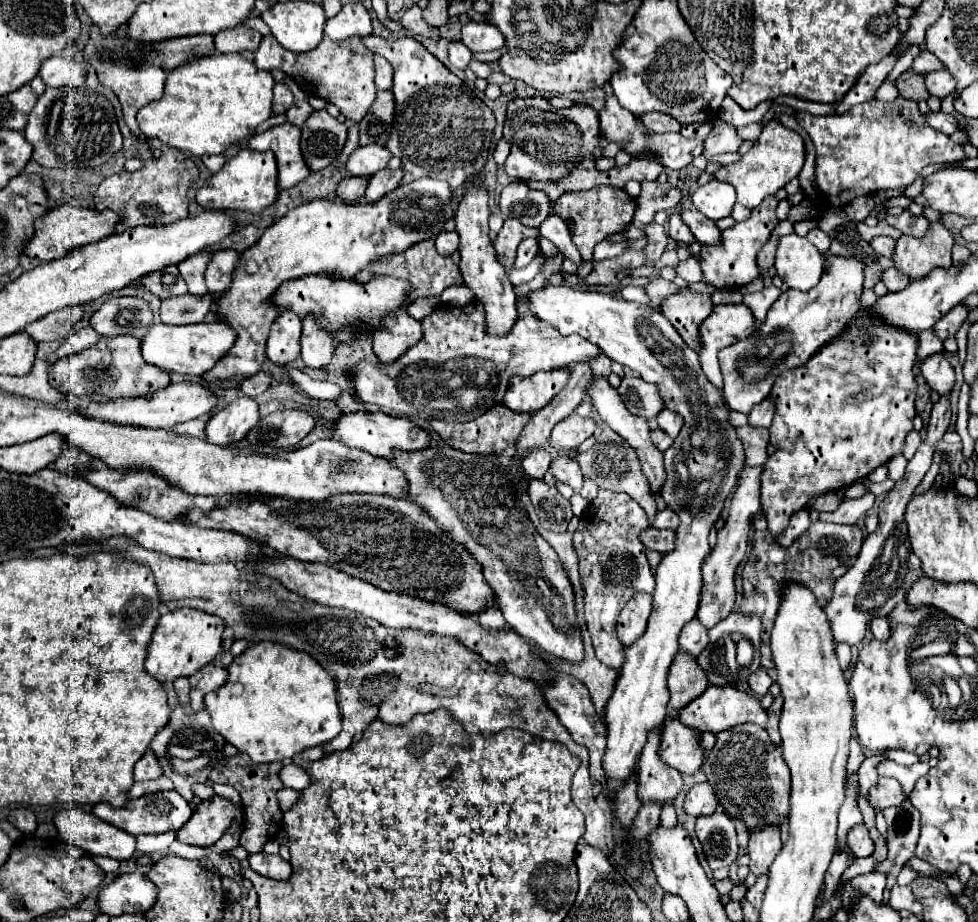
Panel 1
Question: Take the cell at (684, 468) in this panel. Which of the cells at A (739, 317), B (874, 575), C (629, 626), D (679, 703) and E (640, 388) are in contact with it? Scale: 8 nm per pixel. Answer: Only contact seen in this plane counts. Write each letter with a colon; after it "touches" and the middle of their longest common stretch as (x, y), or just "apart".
A: touches (709, 381)
B: apart
C: touches (646, 623)
D: touches (667, 684)
E: touches (650, 382)

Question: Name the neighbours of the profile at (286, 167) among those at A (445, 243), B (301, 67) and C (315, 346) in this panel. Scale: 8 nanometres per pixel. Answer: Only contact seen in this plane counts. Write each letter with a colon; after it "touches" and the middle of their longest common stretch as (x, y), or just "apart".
A: apart
B: apart
C: apart

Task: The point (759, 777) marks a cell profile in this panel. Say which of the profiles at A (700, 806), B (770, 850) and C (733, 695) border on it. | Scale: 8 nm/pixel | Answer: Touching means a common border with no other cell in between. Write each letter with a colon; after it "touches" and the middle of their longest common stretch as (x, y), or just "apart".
A: touches (715, 793)
B: touches (764, 826)
C: touches (741, 724)

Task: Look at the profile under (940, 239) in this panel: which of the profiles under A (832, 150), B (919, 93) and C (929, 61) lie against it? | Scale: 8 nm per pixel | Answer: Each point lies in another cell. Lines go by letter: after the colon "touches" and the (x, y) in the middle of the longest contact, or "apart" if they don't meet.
A: apart
B: apart
C: apart

